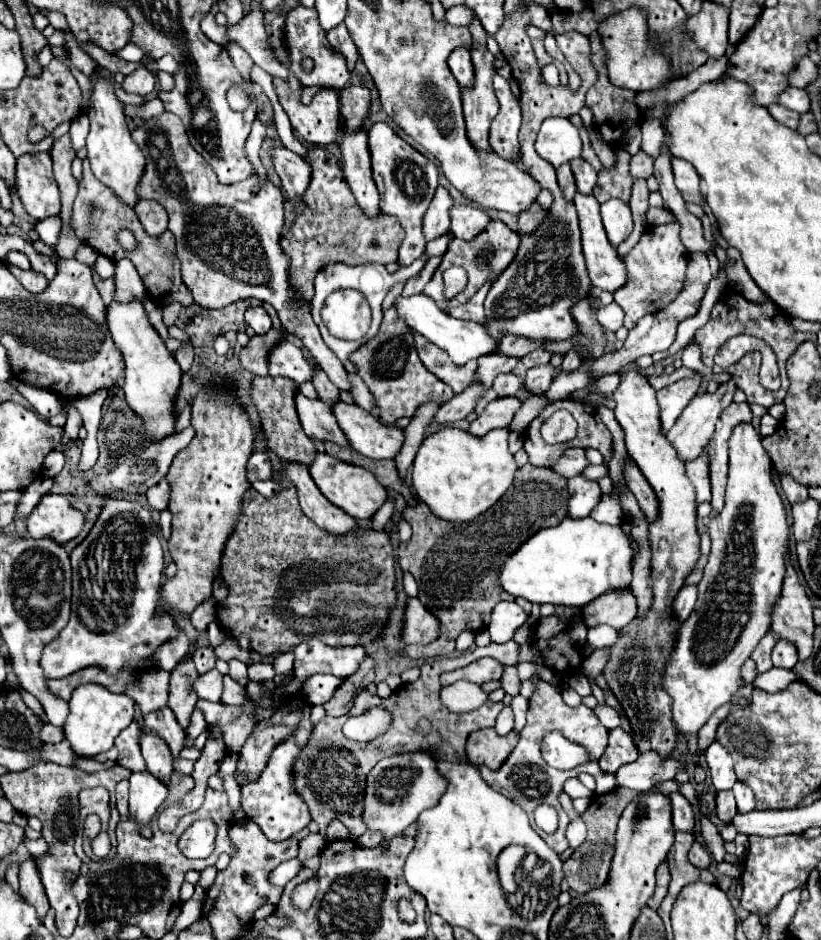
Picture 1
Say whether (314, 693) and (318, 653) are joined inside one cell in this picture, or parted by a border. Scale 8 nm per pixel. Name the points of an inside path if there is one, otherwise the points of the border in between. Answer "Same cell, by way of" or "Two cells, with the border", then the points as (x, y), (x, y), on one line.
Two cells, with the border (303, 684), (307, 682), (307, 680), (309, 680), (311, 676), (320, 673), (332, 674), (333, 676), (338, 676), (339, 678), (343, 679)

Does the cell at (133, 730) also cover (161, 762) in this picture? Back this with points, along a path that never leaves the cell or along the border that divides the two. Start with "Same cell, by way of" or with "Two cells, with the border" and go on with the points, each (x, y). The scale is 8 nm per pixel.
Two cells, with the border (144, 729), (139, 740), (139, 746), (141, 747), (141, 752), (146, 762), (146, 771)

